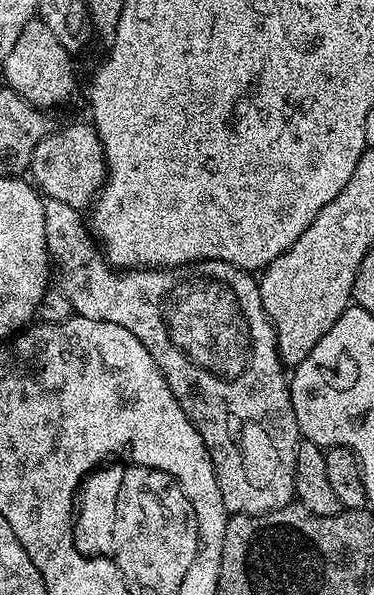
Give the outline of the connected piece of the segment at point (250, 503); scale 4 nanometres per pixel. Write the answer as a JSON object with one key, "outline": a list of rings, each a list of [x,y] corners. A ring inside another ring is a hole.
{"outline":[[[46,199],[44,202],[44,237],[46,238],[46,253],[50,257],[51,264],[56,268],[57,274],[59,271],[66,278],[65,293],[68,301],[72,301],[74,315],[83,315],[92,321],[108,321],[112,325],[124,325],[124,329],[128,329],[128,333],[135,335],[140,341],[140,345],[144,345],[144,349],[148,349],[148,353],[152,353],[152,361],[156,361],[160,373],[168,381],[168,389],[172,389],[180,409],[184,409],[188,421],[196,429],[196,433],[200,433],[200,437],[204,441],[206,451],[214,466],[216,481],[220,485],[220,497],[224,501],[227,512],[230,515],[263,515],[291,502],[295,498],[294,470],[296,469],[300,432],[296,413],[292,409],[290,400],[288,371],[278,356],[278,338],[274,336],[274,326],[270,323],[262,304],[258,288],[259,280],[251,272],[242,270],[241,267],[215,259],[204,259],[200,263],[193,264],[189,268],[190,283],[181,283],[174,276],[177,274],[170,269],[115,269],[106,262],[105,254],[100,250],[99,244],[88,230],[88,223],[83,212],[79,208],[64,205],[64,201],[55,199]]]}

